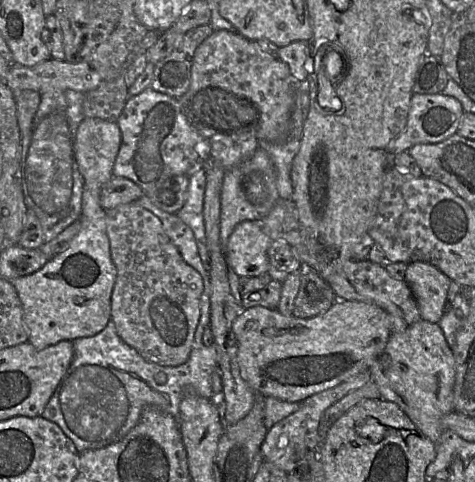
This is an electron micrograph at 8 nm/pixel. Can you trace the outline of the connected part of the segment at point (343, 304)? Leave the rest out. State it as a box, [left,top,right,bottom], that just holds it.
[232,300,392,402]

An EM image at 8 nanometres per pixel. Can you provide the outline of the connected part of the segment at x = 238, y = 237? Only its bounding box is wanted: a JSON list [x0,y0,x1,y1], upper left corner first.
[227,222,271,277]

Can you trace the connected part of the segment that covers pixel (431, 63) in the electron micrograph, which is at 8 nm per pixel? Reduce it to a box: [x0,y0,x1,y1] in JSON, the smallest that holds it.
[413,53,450,94]

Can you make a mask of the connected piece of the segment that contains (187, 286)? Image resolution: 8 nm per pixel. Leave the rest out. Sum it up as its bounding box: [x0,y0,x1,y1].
[106,202,204,367]

